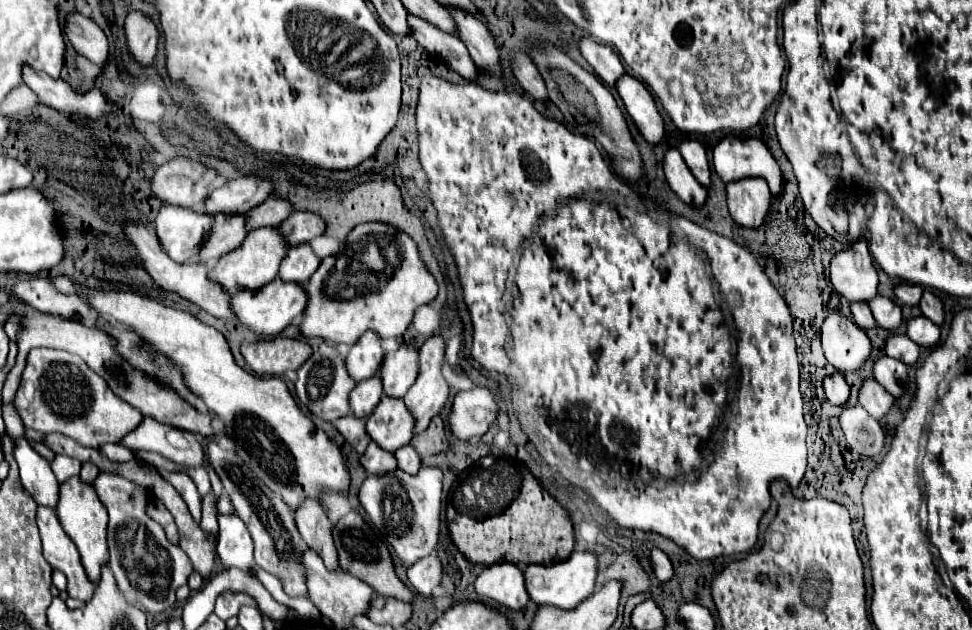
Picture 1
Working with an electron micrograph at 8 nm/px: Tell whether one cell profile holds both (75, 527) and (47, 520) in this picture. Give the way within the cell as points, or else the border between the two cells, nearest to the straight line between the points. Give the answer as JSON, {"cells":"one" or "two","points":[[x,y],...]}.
{"cells":"two","points":[[56,509],[56,514],[62,528],[74,541],[80,553],[87,577],[95,583]]}

